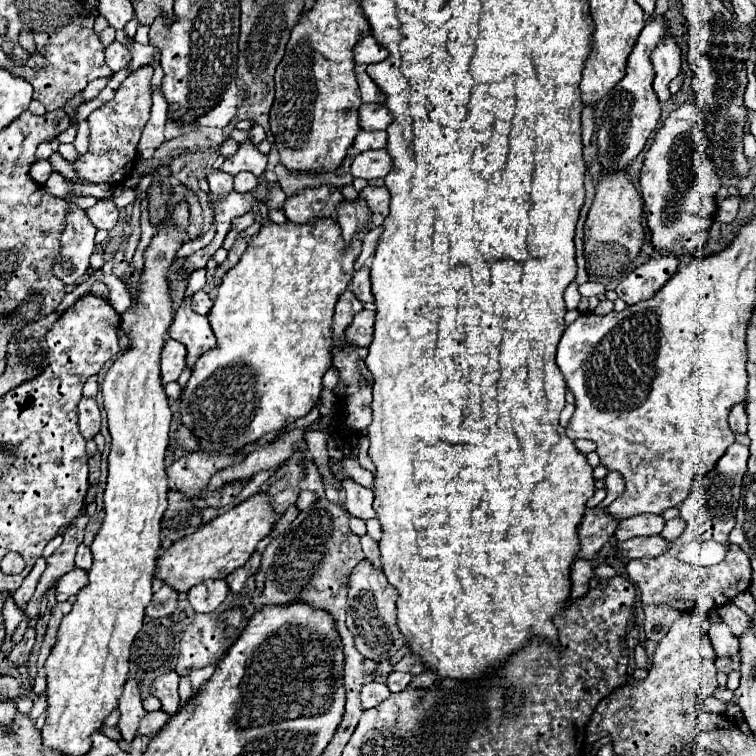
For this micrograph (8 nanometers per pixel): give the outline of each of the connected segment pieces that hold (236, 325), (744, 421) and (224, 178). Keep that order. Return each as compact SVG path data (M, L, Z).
M316 218L310 224L264 224L260 234L252 236L240 262L226 272L208 314L218 344L198 358L180 396L182 424L196 434L202 450L234 454L264 434L286 428L318 404L322 376L332 366L334 306L352 280L360 250L358 236L352 244L344 244L336 218Z
M744 402L742 404L736 404L730 412L730 418L728 418L728 424L730 424L730 430L732 432L746 432L746 426L748 426L748 416L746 416L746 408L744 408Z
M214 170L208 174L208 182L210 182L210 194L214 196L226 196L232 192L232 182L234 178L226 172L220 172L220 170Z

